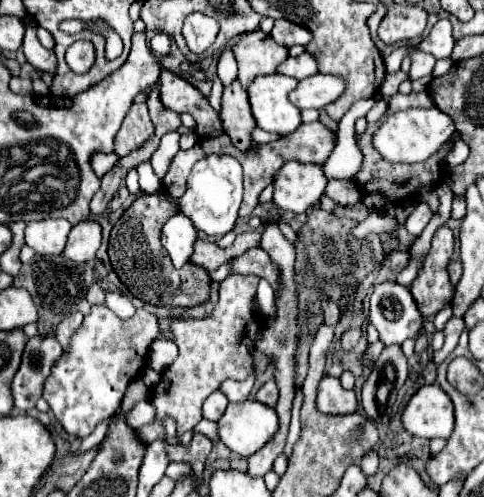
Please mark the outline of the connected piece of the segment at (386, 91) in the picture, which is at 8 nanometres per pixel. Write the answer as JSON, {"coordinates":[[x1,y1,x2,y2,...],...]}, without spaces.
{"coordinates":[[397,71,397,73,387,73,385,75,385,79,383,79,383,83,381,83,381,95,385,97,385,99,389,99,391,95,395,95,398,92,399,85,403,83,403,81,409,81,409,77,403,73,403,71]]}

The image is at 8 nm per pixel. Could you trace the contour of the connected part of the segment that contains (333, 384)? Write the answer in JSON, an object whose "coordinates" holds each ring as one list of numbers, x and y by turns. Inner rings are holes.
{"coordinates":[[325,375,319,383,319,395,317,395,317,407,323,413,333,415,345,415,357,411,357,399,353,391,347,391,341,387,337,377]]}

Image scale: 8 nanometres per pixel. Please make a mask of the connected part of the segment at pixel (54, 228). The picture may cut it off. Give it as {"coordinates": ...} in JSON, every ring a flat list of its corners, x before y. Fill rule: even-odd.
{"coordinates":[[67,219,31,221,25,227,25,243,31,249,35,249,37,255,57,257,65,249,69,231,71,231,71,223,67,223]]}

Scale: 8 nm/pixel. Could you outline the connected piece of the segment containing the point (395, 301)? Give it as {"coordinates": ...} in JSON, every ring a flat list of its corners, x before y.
{"coordinates":[[381,283,371,293,371,323,379,331,385,347,417,339,423,331,423,317,407,287,399,283]]}

